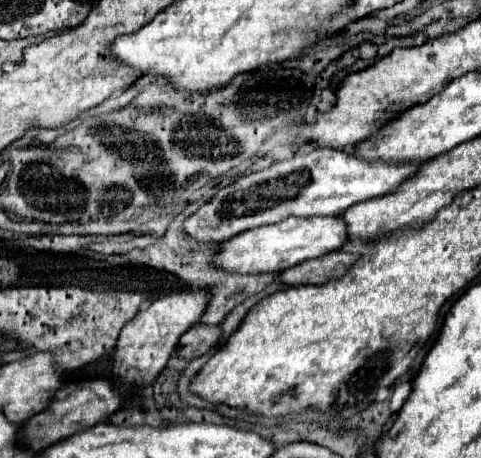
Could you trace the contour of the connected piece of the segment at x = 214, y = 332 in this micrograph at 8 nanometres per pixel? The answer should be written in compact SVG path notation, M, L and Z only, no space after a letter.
M194 325L190 327L178 341L178 349L176 355L182 359L196 359L204 353L208 353L216 341L220 337L220 327L212 327L212 325Z

